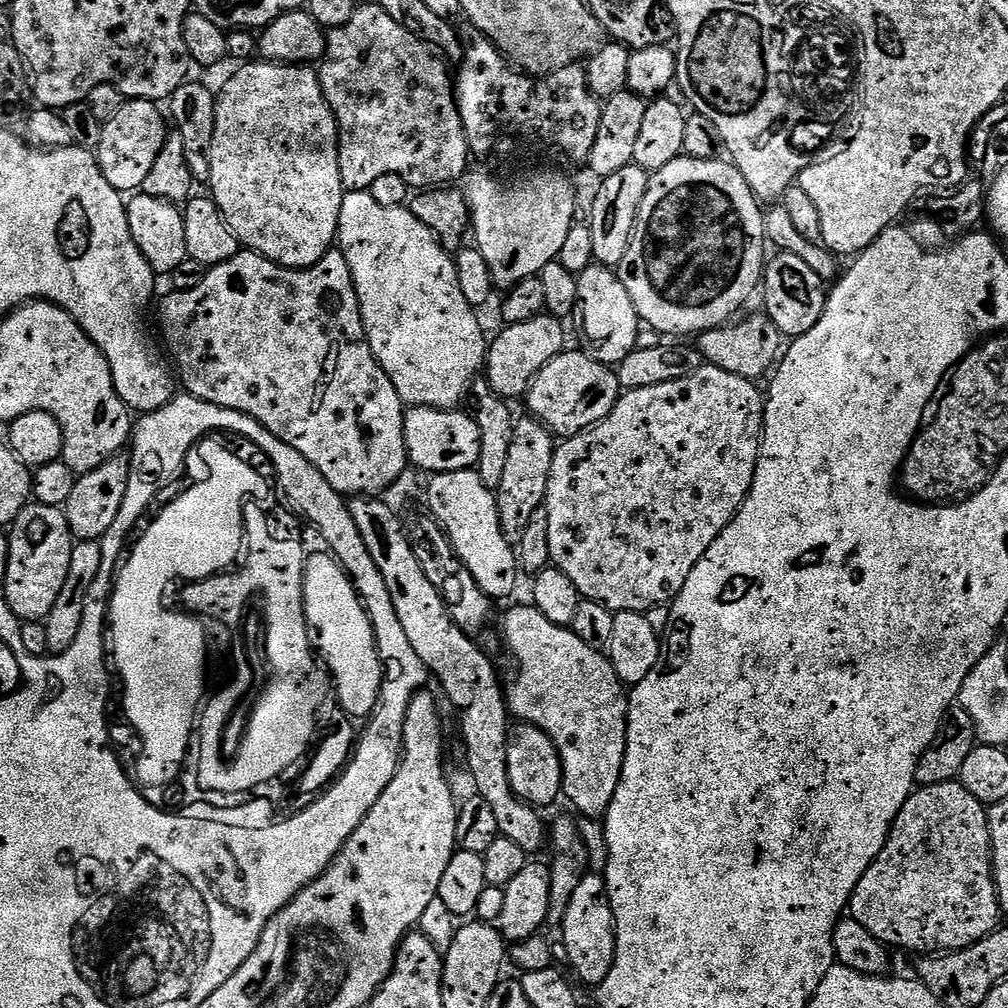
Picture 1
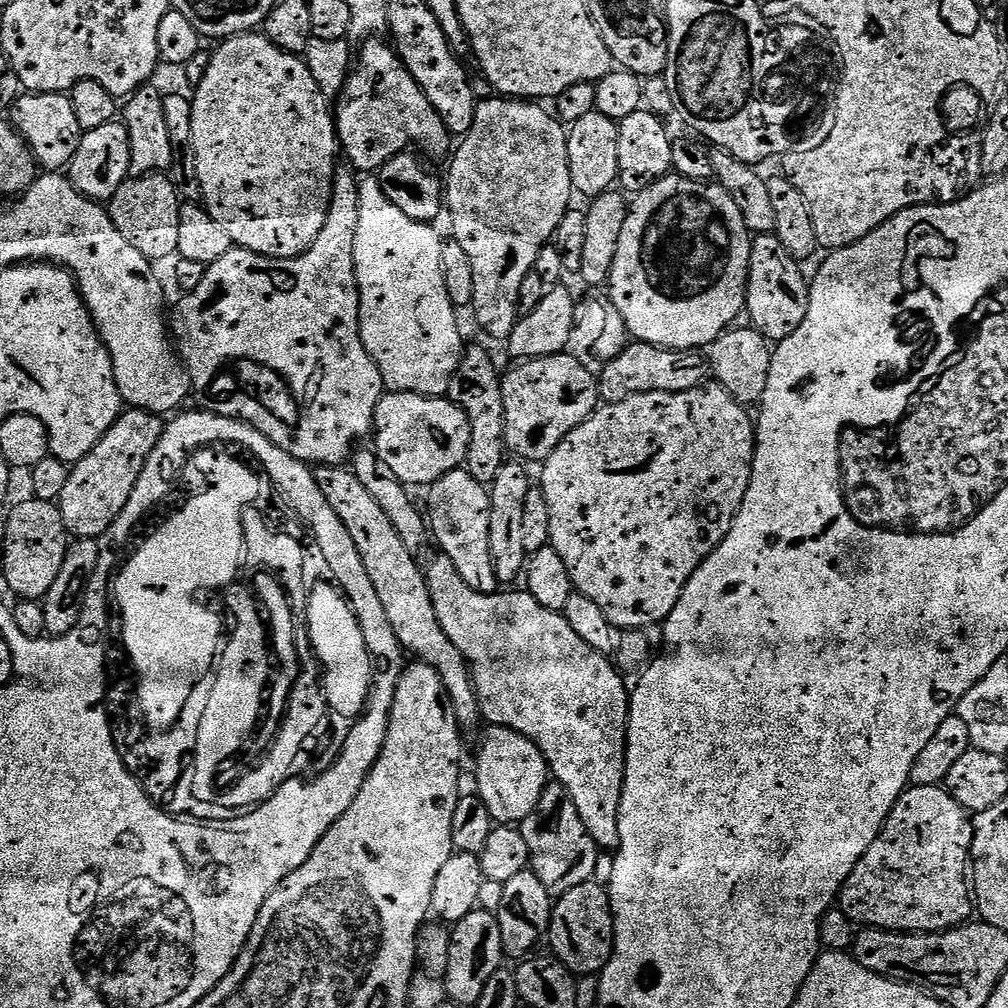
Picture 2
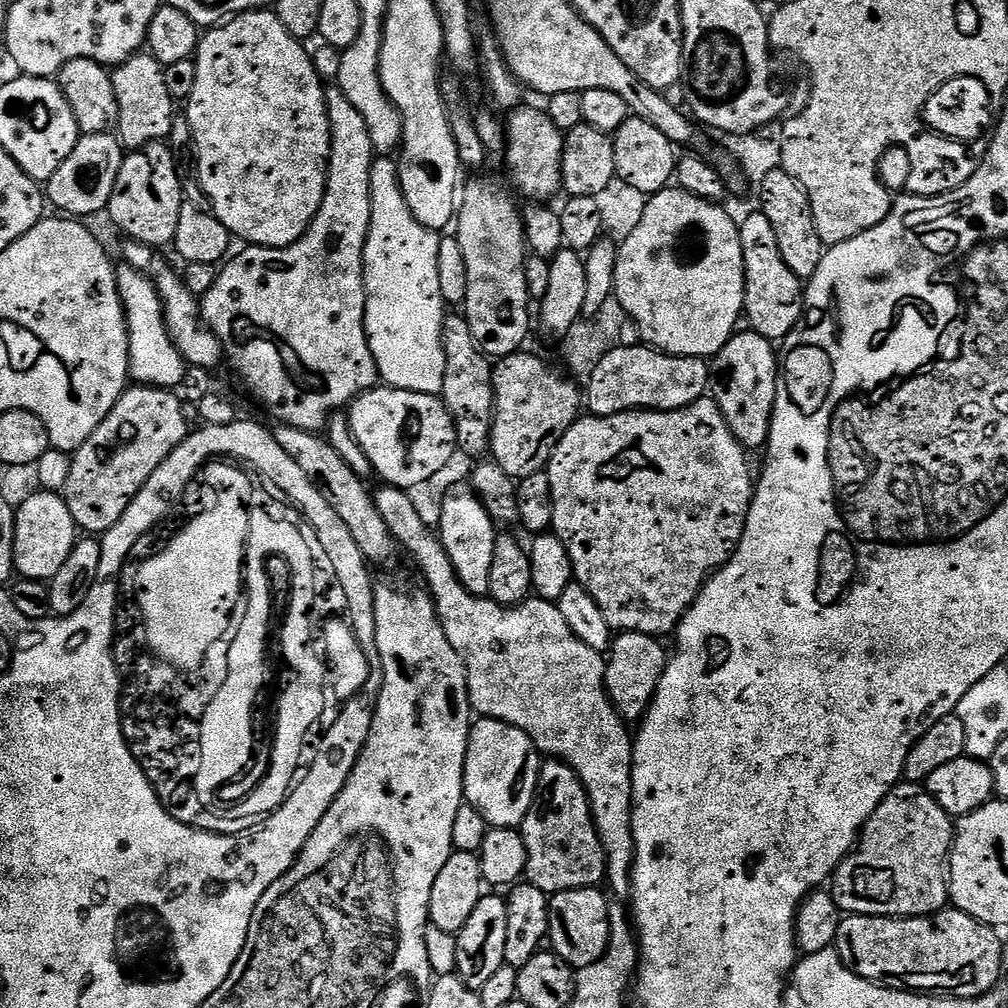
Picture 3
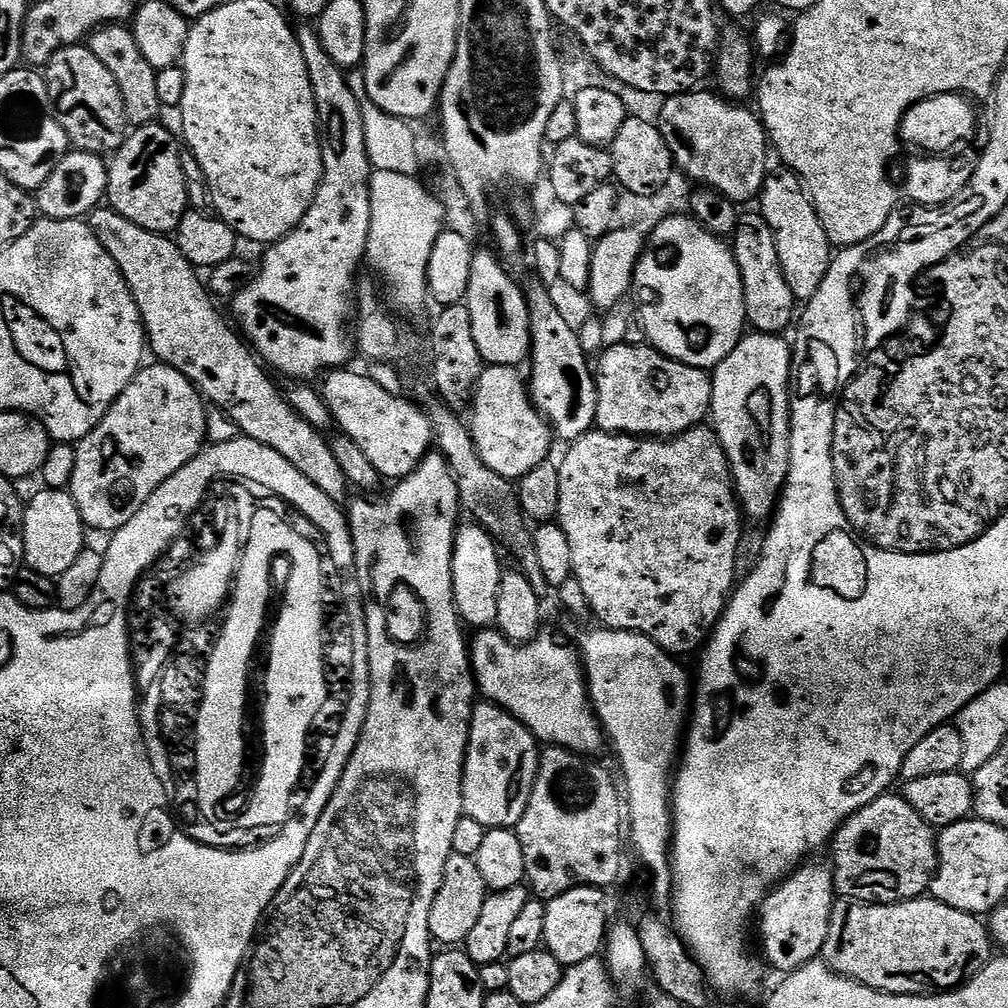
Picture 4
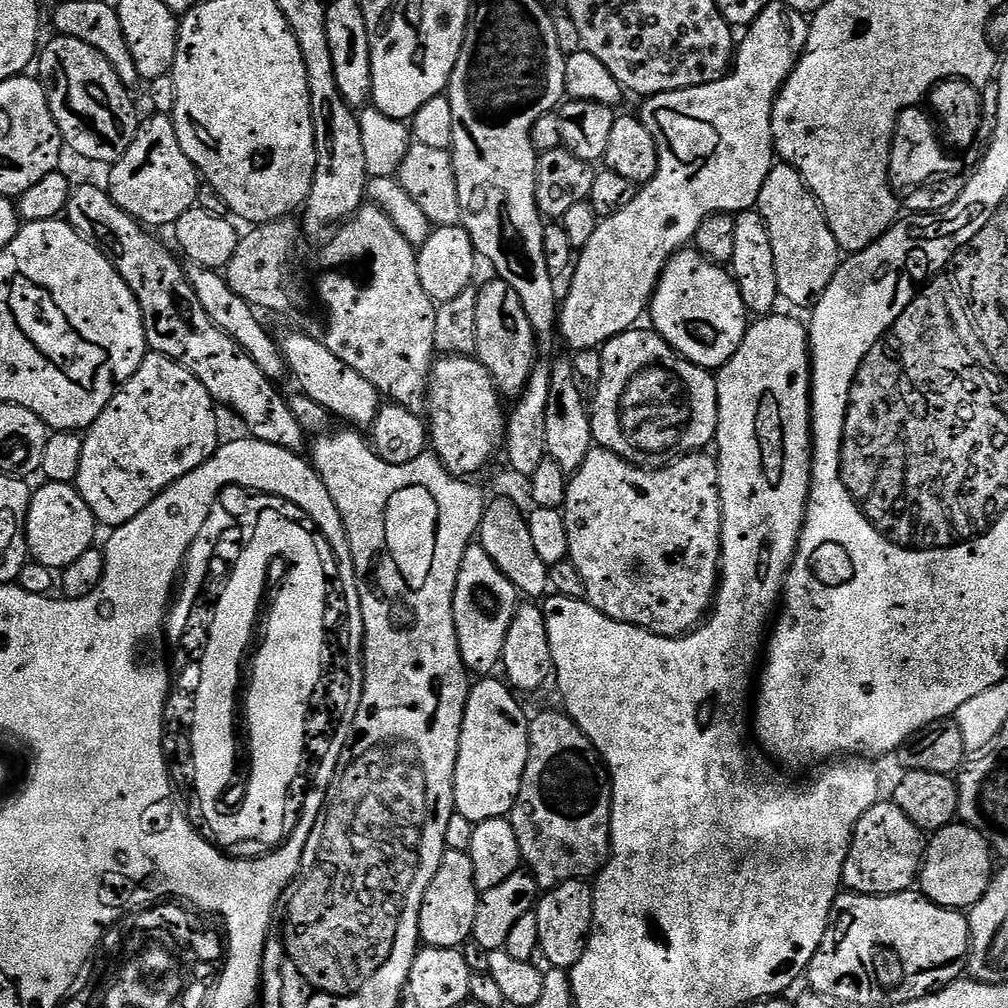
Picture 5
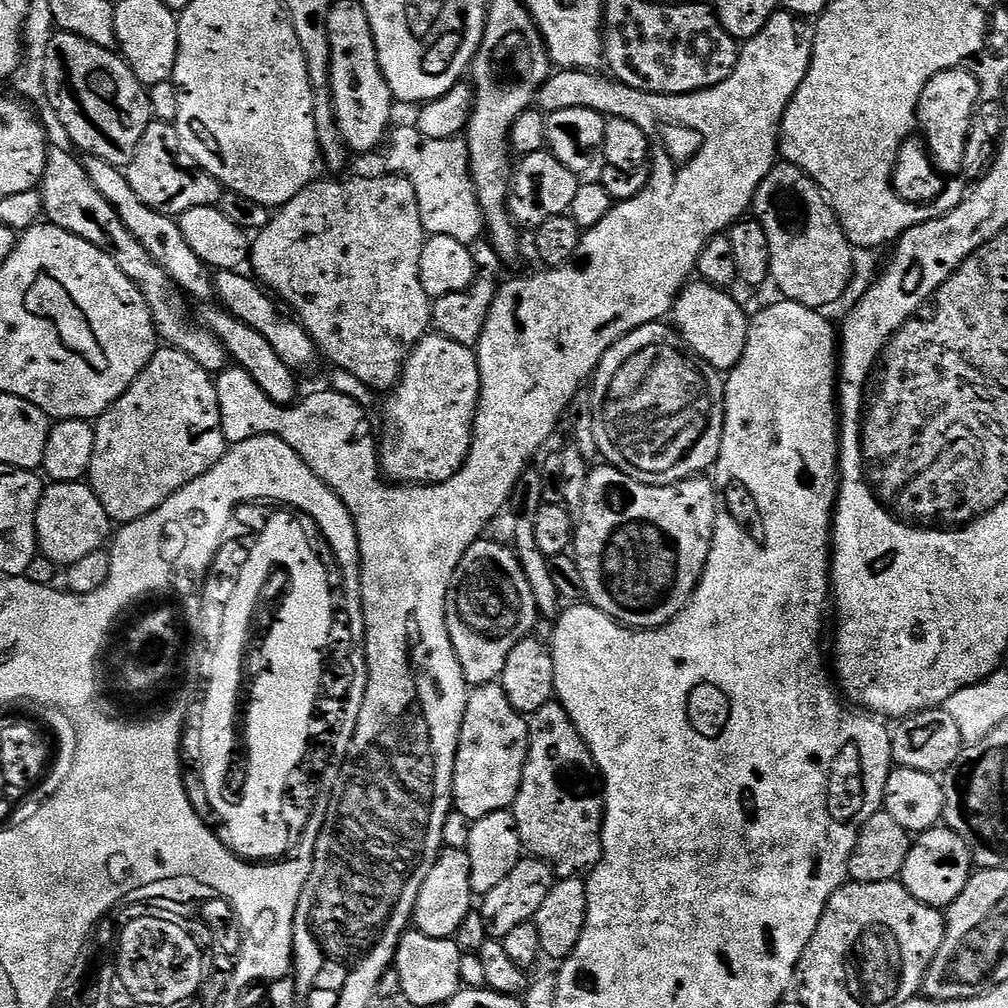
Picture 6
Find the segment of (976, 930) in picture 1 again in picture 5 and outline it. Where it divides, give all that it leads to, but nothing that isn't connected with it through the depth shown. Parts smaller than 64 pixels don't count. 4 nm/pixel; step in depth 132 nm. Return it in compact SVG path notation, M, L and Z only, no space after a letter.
M878 802L862 814L852 831L852 844L848 847L844 863L843 887L861 896L907 892L917 883L925 851L925 833L914 826L914 822L910 822L896 804Z

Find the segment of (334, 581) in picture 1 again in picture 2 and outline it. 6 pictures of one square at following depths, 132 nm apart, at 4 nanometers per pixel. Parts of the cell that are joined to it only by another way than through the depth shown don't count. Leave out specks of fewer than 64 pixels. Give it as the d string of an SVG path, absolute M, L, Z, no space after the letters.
M318 588L312 599L312 635L315 637L316 648L324 660L321 664L328 664L328 697L322 700L322 715L324 724L326 718L332 718L330 722L336 722L336 732L344 732L344 740L334 740L336 746L334 750L326 754L312 754L320 756L318 760L312 760L312 764L332 764L336 760L336 765L340 764L340 748L348 748L348 742L352 739L352 734L360 724L364 724L364 709L367 707L368 697L371 695L371 685L374 679L374 664L371 656L364 654L364 647L361 644L360 633L357 632L356 624L352 621L352 616L344 608L343 600L332 592L331 588Z

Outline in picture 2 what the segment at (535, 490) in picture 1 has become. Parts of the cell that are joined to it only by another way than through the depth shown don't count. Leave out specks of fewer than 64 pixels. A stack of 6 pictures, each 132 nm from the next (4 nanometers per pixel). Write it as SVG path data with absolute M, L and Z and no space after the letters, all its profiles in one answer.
M520 462L505 463L504 468L498 474L498 478L490 485L490 554L494 562L494 574L497 581L504 586L512 586L516 579L523 577L526 565L530 559L530 553L526 550L525 541L525 511L526 494L534 487L534 480L528 477L525 465Z

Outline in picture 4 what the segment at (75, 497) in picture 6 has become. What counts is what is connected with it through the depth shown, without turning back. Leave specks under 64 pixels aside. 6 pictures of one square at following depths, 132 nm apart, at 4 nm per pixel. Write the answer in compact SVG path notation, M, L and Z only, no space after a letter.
M58 488L40 490L32 501L27 501L24 509L24 564L30 570L38 570L38 574L53 578L66 574L78 559L78 554L84 552L84 532L86 525L82 514L78 514L71 491Z

